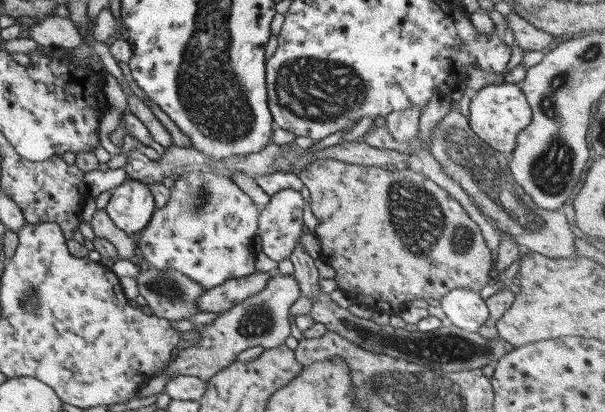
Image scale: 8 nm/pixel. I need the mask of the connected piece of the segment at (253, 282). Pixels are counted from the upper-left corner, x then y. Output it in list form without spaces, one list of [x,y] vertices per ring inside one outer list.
[[[273,270],[262,273],[254,272],[246,278],[227,279],[222,285],[204,290],[202,295],[196,299],[196,308],[198,312],[210,312],[210,314],[228,311],[242,300],[258,295],[274,273]]]

